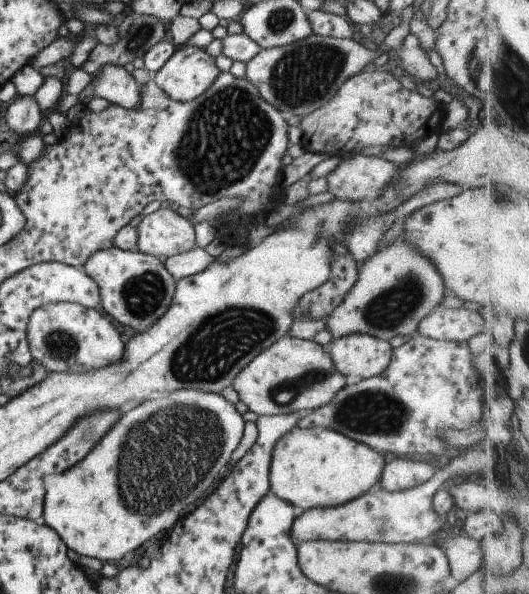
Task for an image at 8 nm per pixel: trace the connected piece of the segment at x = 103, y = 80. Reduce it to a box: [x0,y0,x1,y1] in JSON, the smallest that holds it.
[77,65,141,109]

